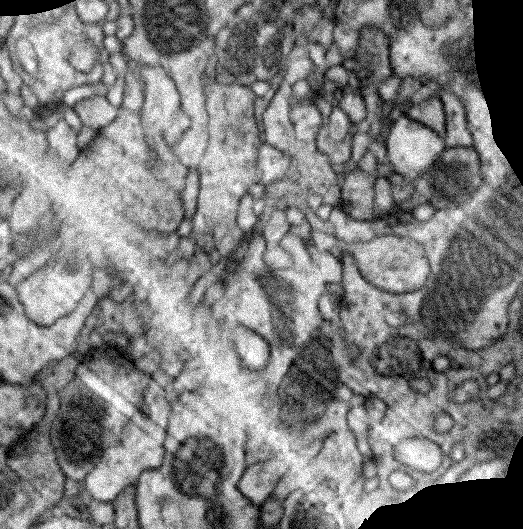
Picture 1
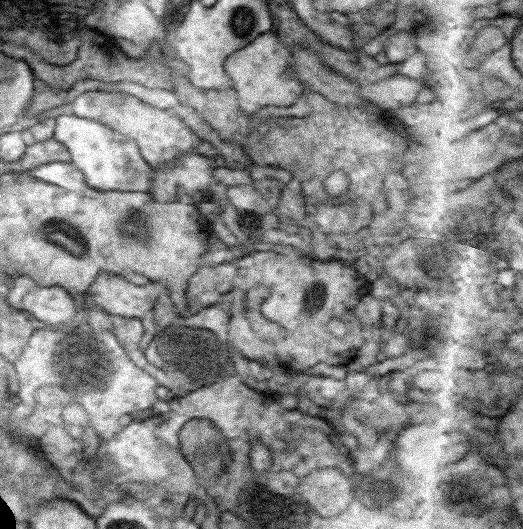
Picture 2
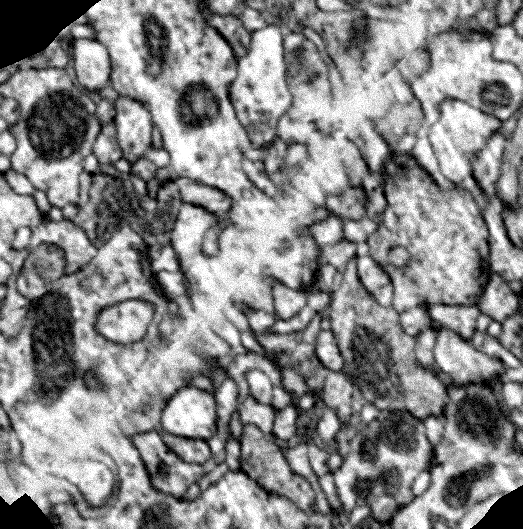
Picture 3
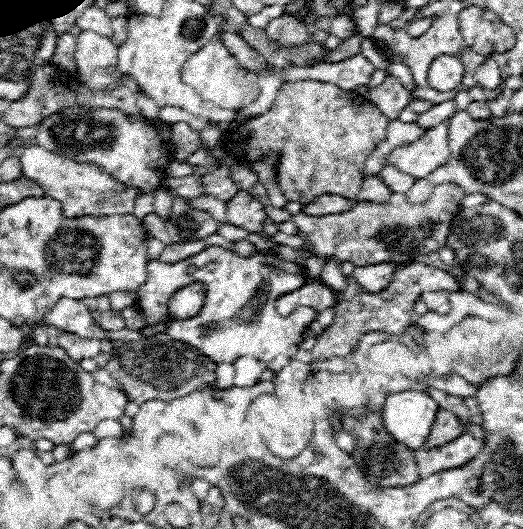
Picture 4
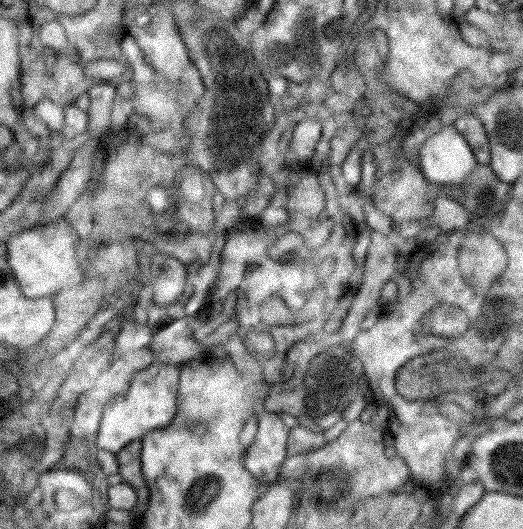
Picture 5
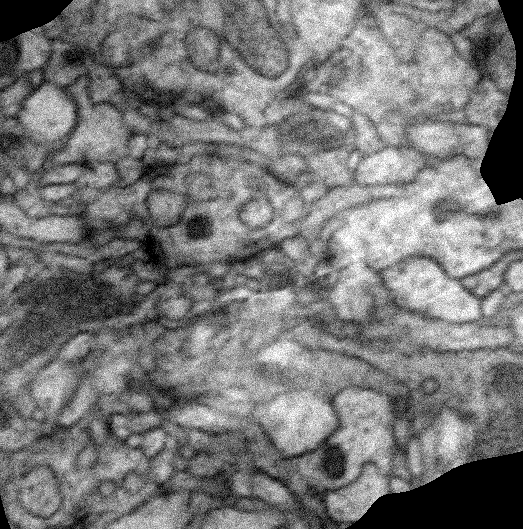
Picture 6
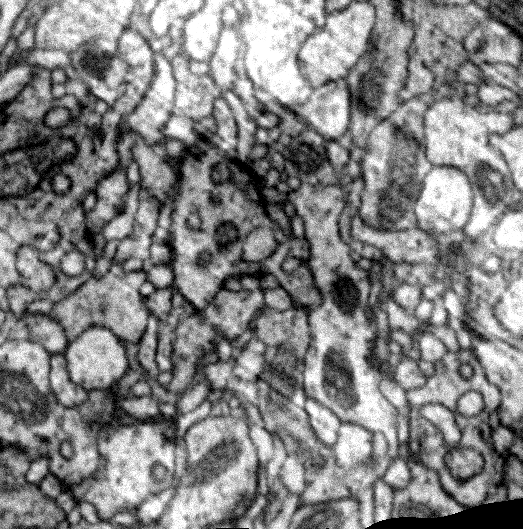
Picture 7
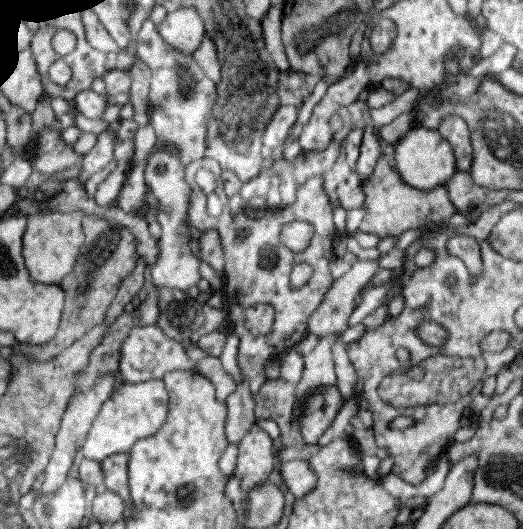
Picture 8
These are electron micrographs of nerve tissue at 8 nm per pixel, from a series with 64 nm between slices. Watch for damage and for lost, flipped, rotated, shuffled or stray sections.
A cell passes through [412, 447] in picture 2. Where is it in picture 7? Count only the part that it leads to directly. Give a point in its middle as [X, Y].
[96, 360]

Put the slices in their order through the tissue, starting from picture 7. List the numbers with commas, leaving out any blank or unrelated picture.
7, 8, 6, 5, 2, 3, 4, 1

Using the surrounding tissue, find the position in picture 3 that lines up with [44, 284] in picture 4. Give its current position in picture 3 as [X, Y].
[155, 89]

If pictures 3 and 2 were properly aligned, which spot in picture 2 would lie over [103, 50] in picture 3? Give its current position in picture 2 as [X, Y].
[40, 285]

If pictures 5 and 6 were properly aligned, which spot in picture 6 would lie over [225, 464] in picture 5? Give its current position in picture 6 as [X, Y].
[418, 200]

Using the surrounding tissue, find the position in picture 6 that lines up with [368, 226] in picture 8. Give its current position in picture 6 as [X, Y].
[128, 147]

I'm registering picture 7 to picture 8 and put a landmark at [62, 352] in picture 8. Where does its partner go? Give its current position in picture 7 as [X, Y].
[412, 98]

